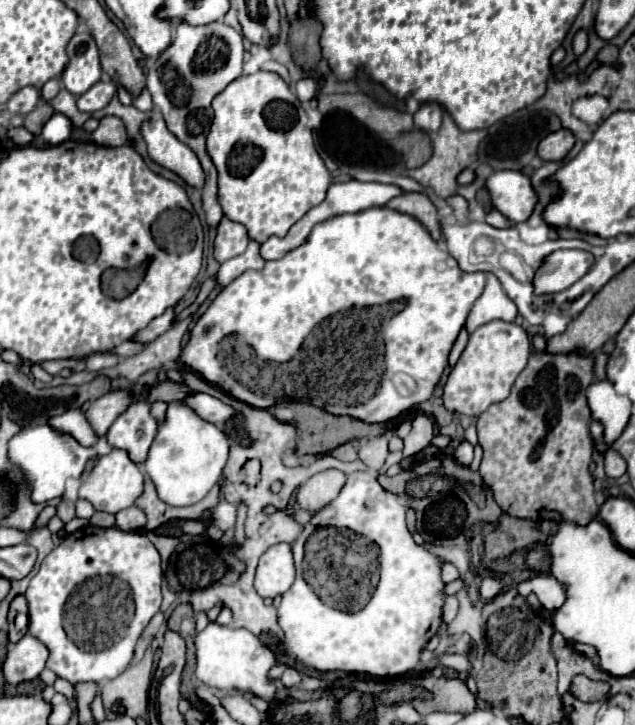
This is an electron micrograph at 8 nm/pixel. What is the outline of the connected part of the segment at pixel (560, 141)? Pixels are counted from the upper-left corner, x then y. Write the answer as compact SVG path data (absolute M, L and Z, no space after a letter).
M558 130L558 132L552 132L548 134L546 138L540 140L538 144L538 156L544 160L544 162L550 162L550 160L562 160L570 148L574 146L574 136L570 130Z

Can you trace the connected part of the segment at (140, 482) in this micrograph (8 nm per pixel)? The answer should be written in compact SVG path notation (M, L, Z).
M114 448L110 454L100 458L96 462L94 470L88 474L88 478L84 478L84 482L78 490L78 498L88 500L94 506L94 510L116 514L128 506L132 506L136 502L136 498L142 494L142 490L144 490L144 476L138 470L138 464L130 460L126 450Z

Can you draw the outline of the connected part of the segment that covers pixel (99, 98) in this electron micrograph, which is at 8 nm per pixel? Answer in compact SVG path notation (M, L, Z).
M100 80L88 92L78 96L78 110L88 112L88 114L92 114L96 110L102 110L104 106L110 104L114 94L116 94L116 84Z

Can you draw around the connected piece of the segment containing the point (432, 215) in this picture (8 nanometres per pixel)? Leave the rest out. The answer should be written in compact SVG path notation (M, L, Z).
M404 192L396 198L392 198L390 202L386 202L384 206L416 218L420 224L424 224L428 228L428 232L432 234L434 240L442 238L438 212L436 212L434 204L430 202L430 198L424 192Z

